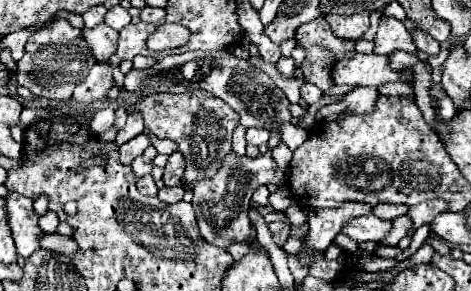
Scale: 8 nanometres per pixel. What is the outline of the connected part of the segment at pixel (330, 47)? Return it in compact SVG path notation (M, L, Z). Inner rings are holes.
M316 18L296 30L296 38L306 50L306 58L300 64L304 80L316 84L322 92L334 86L332 68L342 58L354 56L354 40L336 38L324 18Z

